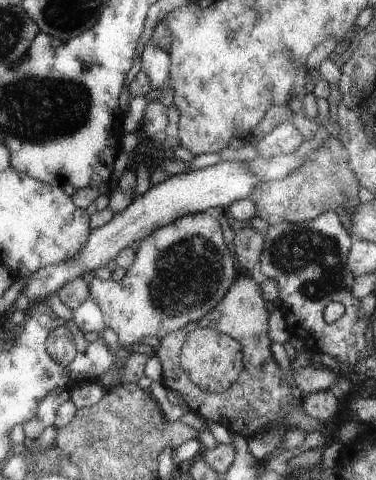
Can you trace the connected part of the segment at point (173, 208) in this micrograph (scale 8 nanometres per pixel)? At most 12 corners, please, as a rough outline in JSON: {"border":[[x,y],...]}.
{"border":[[238,161],[170,175],[70,259],[20,291],[31,302],[113,259],[179,216],[224,209],[258,180]]}

